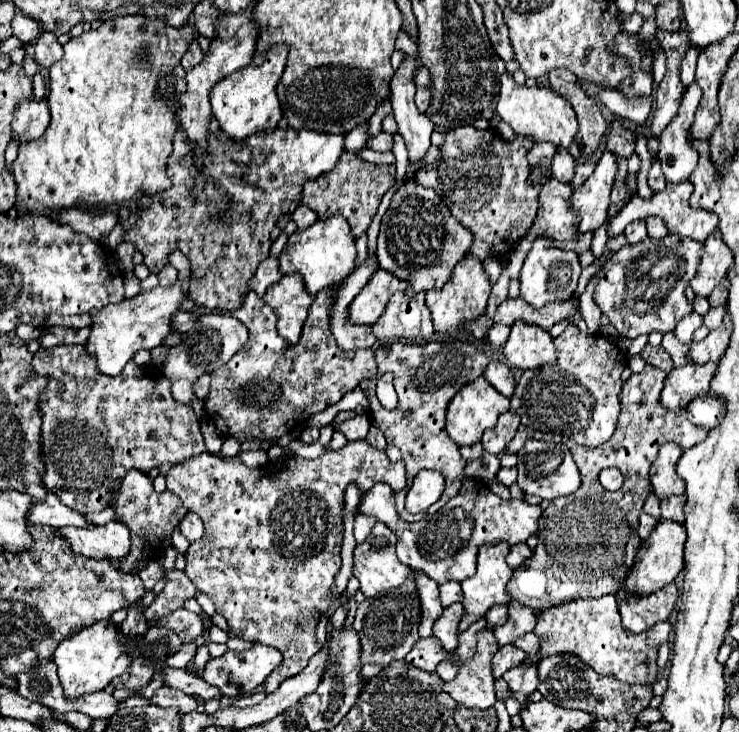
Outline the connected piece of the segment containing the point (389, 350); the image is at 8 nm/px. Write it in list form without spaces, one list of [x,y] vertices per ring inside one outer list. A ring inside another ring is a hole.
[[[446,338],[438,342],[428,344],[402,344],[394,342],[388,346],[380,346],[376,350],[376,362],[378,362],[378,376],[376,380],[364,380],[360,388],[370,398],[370,418],[372,422],[384,432],[388,444],[394,444],[402,452],[402,460],[406,464],[406,490],[396,494],[396,510],[406,522],[416,522],[422,516],[414,516],[404,508],[404,498],[410,488],[412,478],[418,474],[418,470],[438,470],[446,478],[446,490],[440,498],[440,502],[434,506],[434,510],[440,510],[456,492],[460,490],[462,478],[464,478],[464,466],[466,460],[458,452],[458,444],[448,438],[444,432],[444,416],[446,406],[452,400],[452,396],[468,382],[482,376],[484,368],[488,366],[488,356],[478,350],[472,342],[466,338]],[[456,340],[456,342],[454,342]],[[392,372],[394,374],[394,386],[398,392],[398,406],[394,410],[386,410],[380,406],[376,398],[376,382],[382,374]]]

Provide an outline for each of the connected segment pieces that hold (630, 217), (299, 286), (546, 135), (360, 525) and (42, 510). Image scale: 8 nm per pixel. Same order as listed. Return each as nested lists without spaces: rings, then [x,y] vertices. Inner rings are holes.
[[[686,180],[686,182],[680,182],[680,184],[666,184],[666,188],[658,194],[654,194],[650,200],[644,200],[640,196],[632,196],[632,200],[624,206],[624,210],[618,216],[614,216],[612,220],[608,220],[608,234],[610,236],[622,234],[624,228],[634,220],[646,220],[650,216],[658,216],[658,218],[664,220],[666,228],[672,234],[686,236],[686,238],[696,240],[696,242],[704,242],[718,228],[718,218],[716,218],[716,214],[712,214],[708,210],[690,208],[690,204],[688,204],[690,194],[692,194],[692,184]]]
[[[296,274],[282,276],[280,282],[268,288],[262,300],[278,316],[278,334],[296,344],[300,340],[308,308],[314,302],[314,296],[304,288],[304,280],[300,280]]]
[[[504,74],[500,78],[500,100],[496,106],[496,114],[500,116],[500,120],[508,122],[516,134],[532,136],[536,142],[552,142],[558,148],[568,148],[578,132],[576,112],[572,112],[568,100],[552,92],[552,88],[548,86],[520,86],[510,74]]]
[[[358,514],[356,520],[354,520],[354,536],[356,536],[356,542],[364,542],[366,536],[372,532],[374,524],[378,520],[376,518],[370,518],[370,516],[364,516],[364,514]]]
[[[52,492],[44,498],[44,502],[32,504],[32,512],[28,512],[28,522],[32,522],[32,524],[46,524],[46,526],[52,526],[52,528],[88,526],[88,522],[84,520],[82,514],[72,512]]]

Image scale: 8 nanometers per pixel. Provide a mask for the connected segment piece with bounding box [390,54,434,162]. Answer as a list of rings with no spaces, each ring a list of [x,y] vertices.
[[[404,54],[400,68],[396,70],[390,90],[392,90],[392,114],[398,122],[398,132],[402,134],[410,160],[418,162],[430,148],[430,134],[434,130],[432,120],[426,114],[420,114],[414,104],[416,84],[414,74],[418,70],[418,60]]]

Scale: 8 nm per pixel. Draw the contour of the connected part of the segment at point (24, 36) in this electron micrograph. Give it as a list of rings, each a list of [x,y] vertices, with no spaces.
[[[16,14],[12,20],[12,30],[14,36],[22,42],[22,44],[32,44],[38,36],[40,36],[40,24],[24,14]]]

